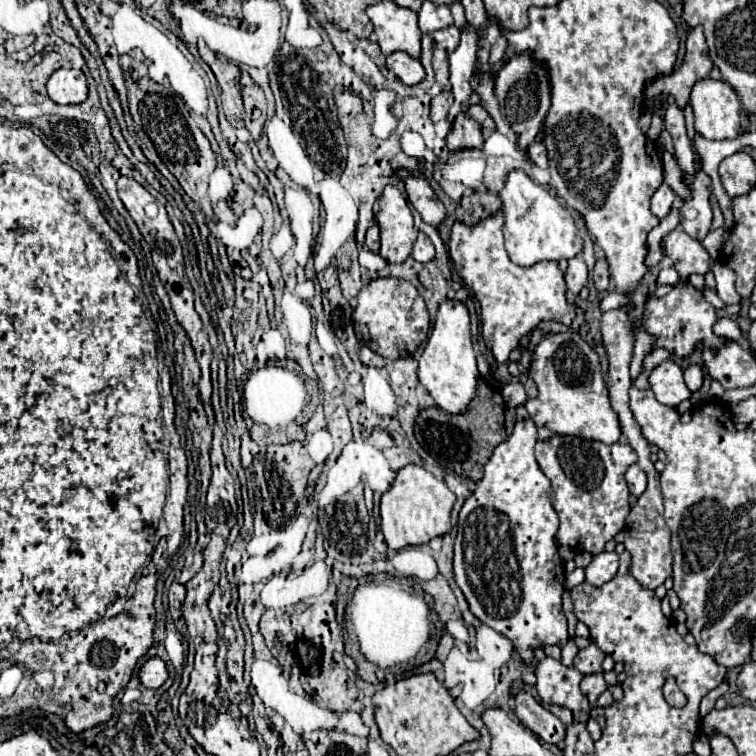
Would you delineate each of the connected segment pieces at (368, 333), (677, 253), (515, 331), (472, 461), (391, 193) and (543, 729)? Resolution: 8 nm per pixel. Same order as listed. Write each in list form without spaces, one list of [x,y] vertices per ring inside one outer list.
[[[394,277],[374,279],[366,287],[362,287],[358,293],[358,305],[353,311],[352,319],[358,341],[386,359],[414,355],[422,341],[428,337],[430,327],[426,303],[416,291],[416,287],[408,281]]]
[[[682,229],[670,231],[664,241],[662,249],[672,259],[674,269],[682,279],[686,279],[692,273],[704,275],[710,269],[710,255],[708,251],[700,245],[700,241],[688,237]]]
[[[502,211],[484,219],[480,225],[468,227],[454,223],[450,233],[450,259],[462,281],[474,291],[482,309],[482,337],[492,349],[498,363],[508,363],[508,355],[518,347],[522,335],[532,331],[542,319],[570,325],[576,313],[566,301],[564,271],[556,261],[540,261],[534,267],[514,265],[504,249]]]
[[[478,381],[476,397],[470,401],[470,405],[468,405],[468,409],[464,413],[452,415],[452,413],[446,413],[442,409],[438,409],[438,407],[422,409],[418,419],[416,419],[414,435],[416,435],[418,443],[432,457],[436,457],[436,461],[444,469],[454,471],[454,473],[458,473],[462,477],[468,477],[472,481],[480,481],[482,475],[484,475],[484,465],[490,459],[490,453],[502,441],[506,441],[504,399],[502,399],[498,389],[492,391],[488,387],[488,383]]]
[[[388,185],[376,205],[380,225],[380,255],[390,263],[402,263],[412,251],[414,223],[404,195]]]
[[[518,691],[518,695],[514,697],[516,701],[516,707],[514,707],[514,713],[516,717],[528,727],[532,729],[542,741],[546,743],[562,743],[564,741],[564,733],[566,733],[566,727],[564,723],[552,715],[548,709],[544,709],[534,697],[532,693],[528,691]]]

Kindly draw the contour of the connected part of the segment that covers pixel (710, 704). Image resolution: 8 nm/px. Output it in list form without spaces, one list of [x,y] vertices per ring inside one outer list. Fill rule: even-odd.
[[[722,683],[720,687],[716,687],[716,689],[712,689],[704,699],[702,699],[702,703],[700,703],[700,719],[704,719],[712,709],[714,709],[714,703],[716,703],[716,699],[720,697],[720,695],[724,695],[728,691],[728,683]]]

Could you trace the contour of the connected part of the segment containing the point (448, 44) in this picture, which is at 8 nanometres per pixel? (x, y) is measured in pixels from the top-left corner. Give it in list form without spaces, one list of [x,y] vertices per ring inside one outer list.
[[[450,25],[446,29],[438,29],[438,31],[434,31],[434,41],[442,49],[446,49],[448,53],[452,53],[458,47],[458,41],[460,41],[460,29],[456,25]]]

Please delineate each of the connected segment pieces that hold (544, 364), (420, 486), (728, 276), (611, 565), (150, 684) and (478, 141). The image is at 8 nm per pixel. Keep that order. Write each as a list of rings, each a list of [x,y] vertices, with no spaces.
[[[576,331],[544,335],[532,351],[528,375],[538,385],[538,397],[528,399],[524,407],[536,425],[542,423],[554,433],[578,435],[602,443],[616,443],[620,439],[620,425],[608,401],[598,355]]]
[[[406,465],[396,473],[392,487],[382,495],[380,529],[384,533],[386,545],[394,551],[400,551],[410,545],[424,545],[430,539],[444,535],[452,529],[450,513],[454,507],[456,495],[446,487],[444,481],[436,479],[430,471],[418,465]]]
[[[716,263],[712,267],[712,273],[716,277],[716,293],[718,297],[726,303],[726,305],[734,305],[734,303],[740,303],[740,295],[736,293],[736,287],[734,287],[734,271],[728,269],[726,265],[722,263]]]
[[[598,553],[594,555],[592,563],[586,567],[586,583],[590,585],[604,585],[614,577],[618,571],[618,553]]]
[[[152,657],[140,667],[138,677],[140,677],[144,687],[158,689],[168,679],[168,671],[166,671],[166,665],[164,665],[164,661],[160,657]]]
[[[460,113],[452,121],[452,129],[446,137],[446,145],[450,151],[460,151],[460,149],[468,149],[468,147],[482,149],[482,145],[484,145],[482,125],[478,125],[478,121],[474,121],[470,115]]]

